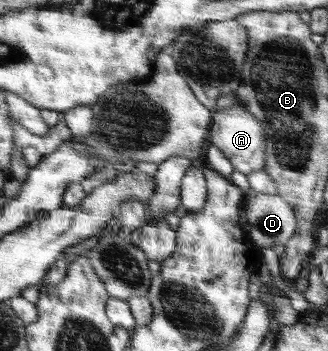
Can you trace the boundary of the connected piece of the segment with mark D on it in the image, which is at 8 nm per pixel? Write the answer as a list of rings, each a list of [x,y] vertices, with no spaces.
[[[251,192],[243,201],[242,222],[251,225],[246,234],[261,248],[284,245],[295,234],[297,221],[293,205],[281,196]]]

